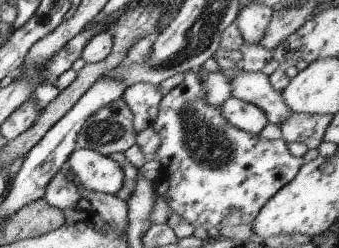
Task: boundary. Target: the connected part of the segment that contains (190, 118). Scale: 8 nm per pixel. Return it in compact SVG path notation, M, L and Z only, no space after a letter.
M199 68L185 71L183 80L161 97L157 115L150 125L160 139L153 160L159 163L167 183L163 197L171 213L184 219L192 228L204 227L208 231L215 227L219 231L223 227L253 223L263 204L295 177L303 161L289 153L287 143L282 138L266 140L258 134L251 135L226 123L218 105L211 107L205 101L201 83L204 73Z

